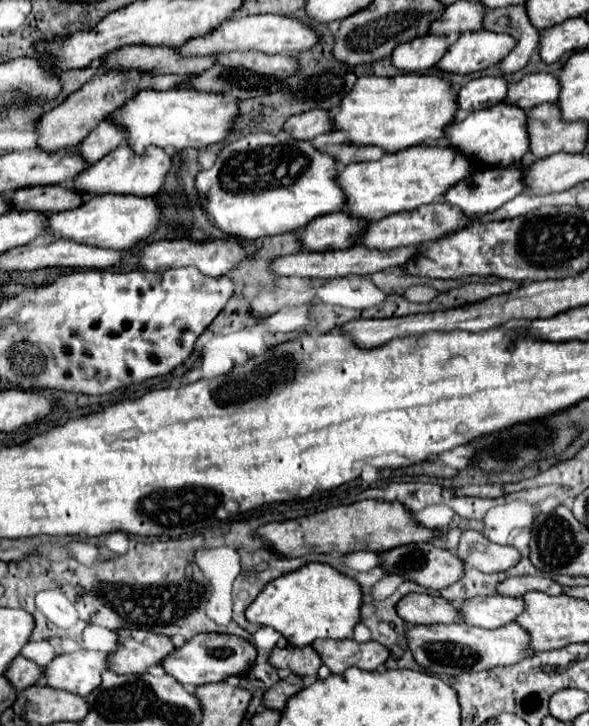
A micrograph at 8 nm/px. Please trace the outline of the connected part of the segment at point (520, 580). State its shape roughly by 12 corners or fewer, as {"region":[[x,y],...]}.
{"region":[[547,576],[507,578],[497,593],[522,597],[527,592],[563,594],[563,586]]}

